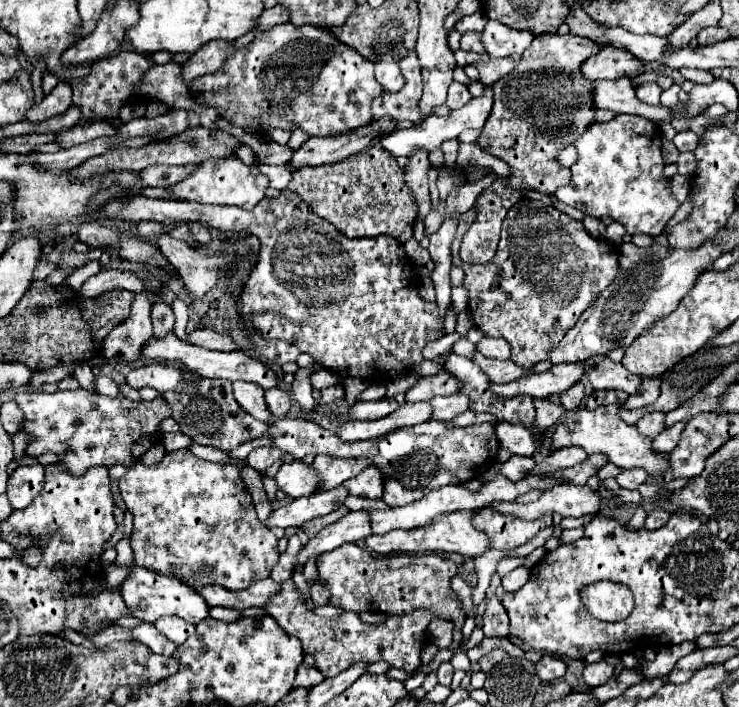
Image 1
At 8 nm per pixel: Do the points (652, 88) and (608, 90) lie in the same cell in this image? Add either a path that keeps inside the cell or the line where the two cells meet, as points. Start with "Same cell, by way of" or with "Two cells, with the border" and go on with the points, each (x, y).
Two cells, with the border (636, 89), (637, 97), (643, 103), (649, 105), (660, 104)

